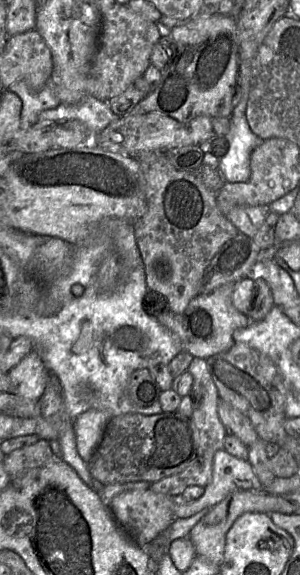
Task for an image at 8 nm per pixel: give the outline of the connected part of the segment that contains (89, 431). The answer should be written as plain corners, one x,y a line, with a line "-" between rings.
89,409
74,420
76,447
84,461
88,462
94,455
110,419
111,415
107,412

